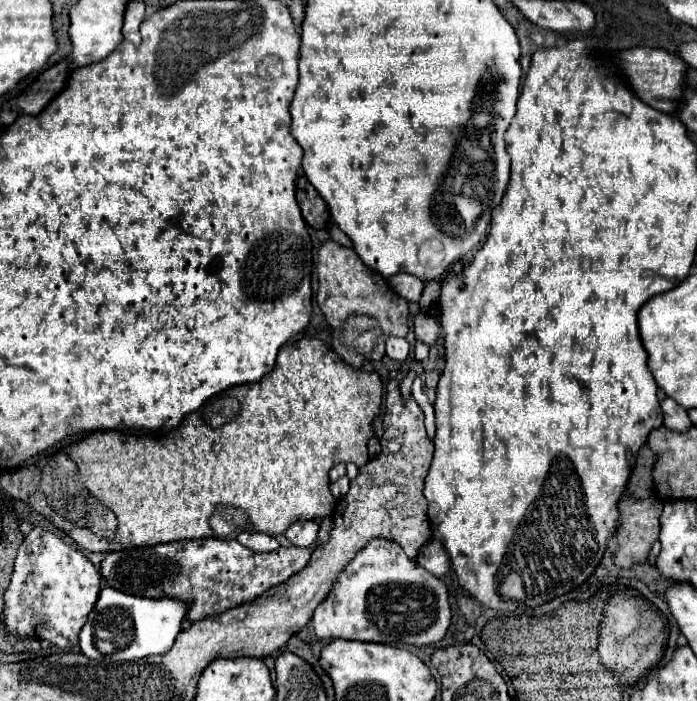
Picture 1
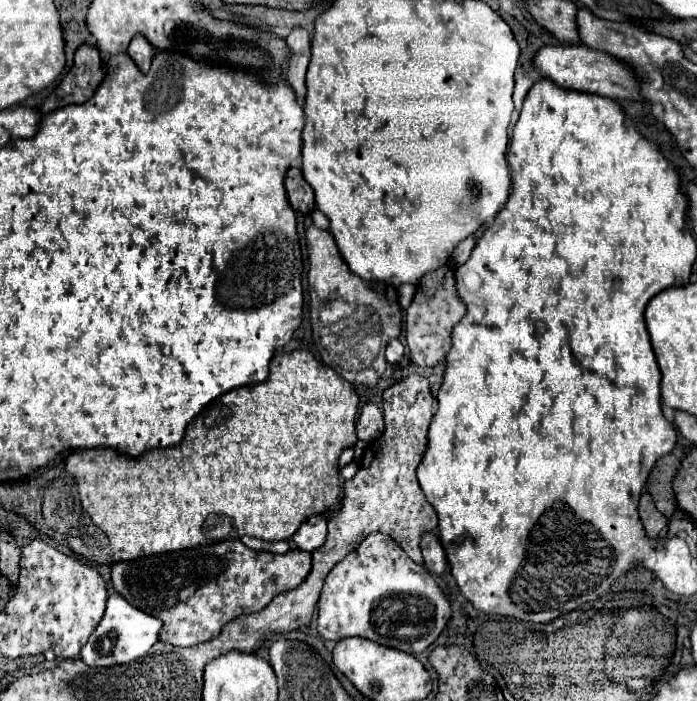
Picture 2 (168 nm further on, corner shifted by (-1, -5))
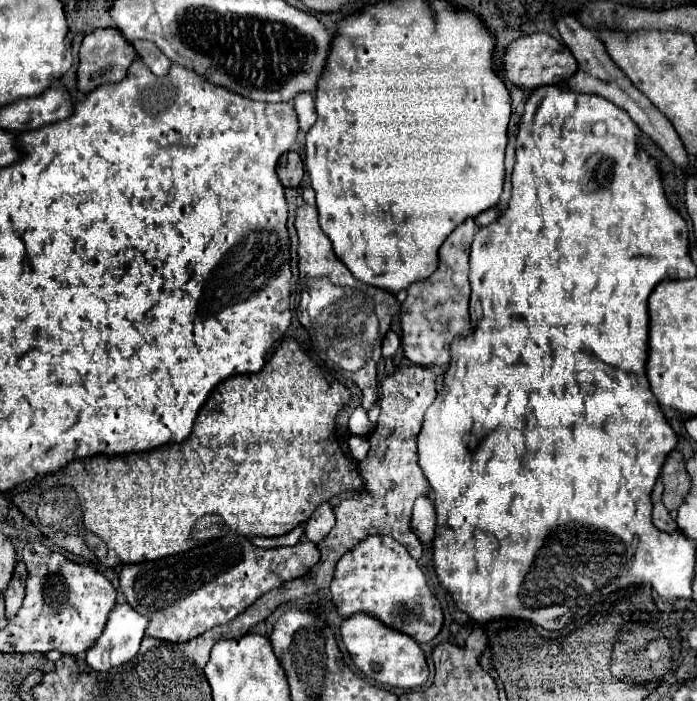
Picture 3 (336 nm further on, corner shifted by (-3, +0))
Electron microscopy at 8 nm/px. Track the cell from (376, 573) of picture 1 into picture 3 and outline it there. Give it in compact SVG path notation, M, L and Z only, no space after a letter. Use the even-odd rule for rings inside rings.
M383 535L367 537L339 559L331 583L331 601L343 619L355 613L369 613L389 629L401 631L417 643L431 641L443 625L441 605L427 587L419 563L399 541Z

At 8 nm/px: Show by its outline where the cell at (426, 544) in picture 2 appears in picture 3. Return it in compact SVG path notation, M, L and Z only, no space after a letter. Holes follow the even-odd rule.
M419 497L413 507L413 519L411 529L421 539L421 543L431 545L435 539L435 525L437 525L437 513L429 497Z

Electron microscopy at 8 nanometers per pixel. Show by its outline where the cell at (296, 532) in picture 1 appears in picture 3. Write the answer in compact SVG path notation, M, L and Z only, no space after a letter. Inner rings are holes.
M323 503L319 505L313 515L309 517L309 521L305 523L305 537L311 541L311 543L321 543L329 531L335 527L335 515L333 515L333 509L329 507L329 503Z

